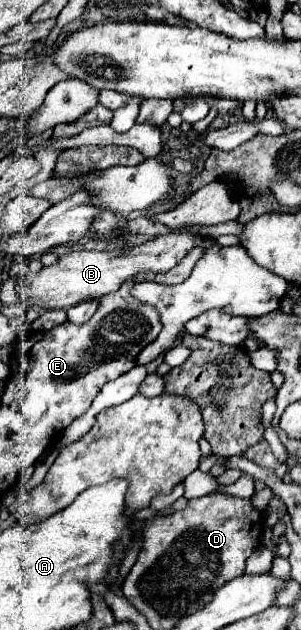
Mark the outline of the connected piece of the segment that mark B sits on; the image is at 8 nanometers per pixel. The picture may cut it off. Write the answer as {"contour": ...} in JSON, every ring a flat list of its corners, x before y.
{"contour":[[170,233,152,241,140,243,124,251,94,251,74,249,62,255,54,265,42,267,38,273,26,273,18,277,16,293,24,307,44,309,70,309,86,299,100,299,102,295,114,293,126,279,140,271,168,271,172,269,192,247,198,237,190,233]]}

